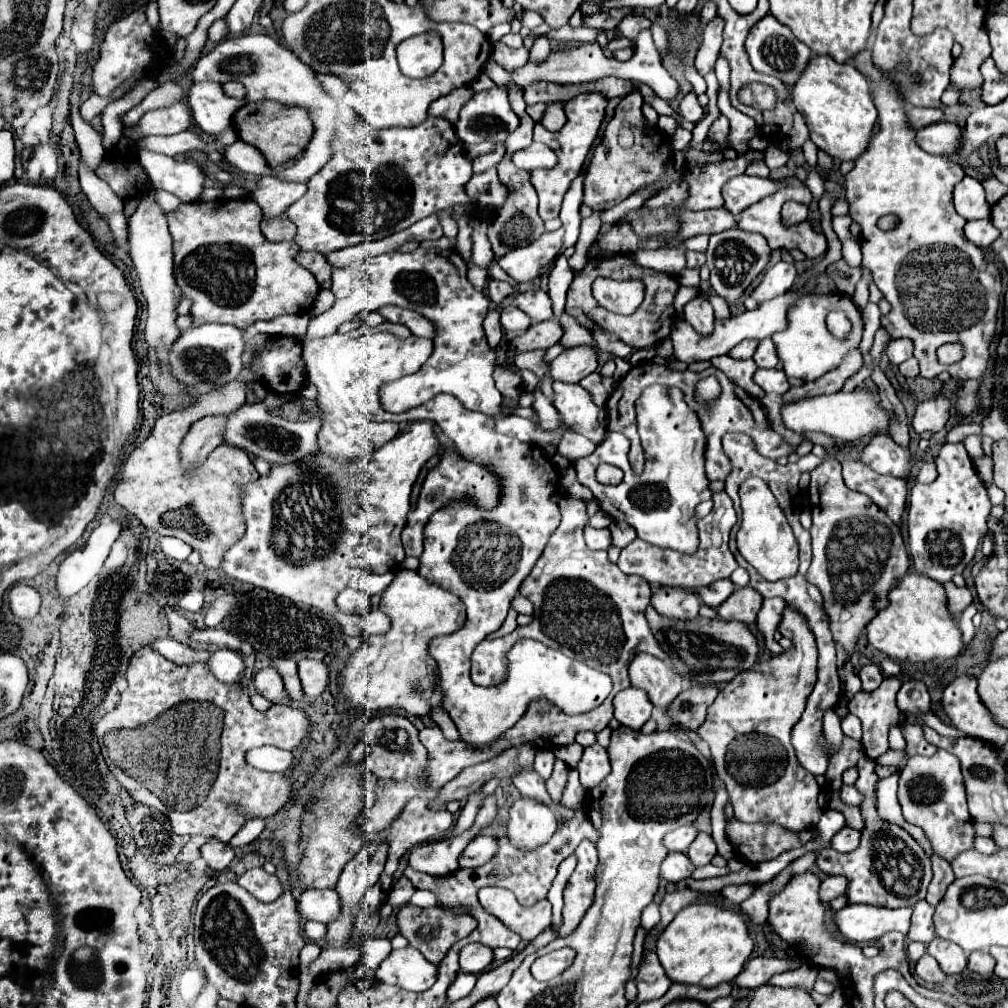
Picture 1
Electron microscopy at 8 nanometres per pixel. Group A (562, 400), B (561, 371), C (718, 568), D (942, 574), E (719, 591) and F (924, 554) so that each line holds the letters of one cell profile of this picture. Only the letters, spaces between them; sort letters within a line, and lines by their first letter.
A
B
C
D F
E

